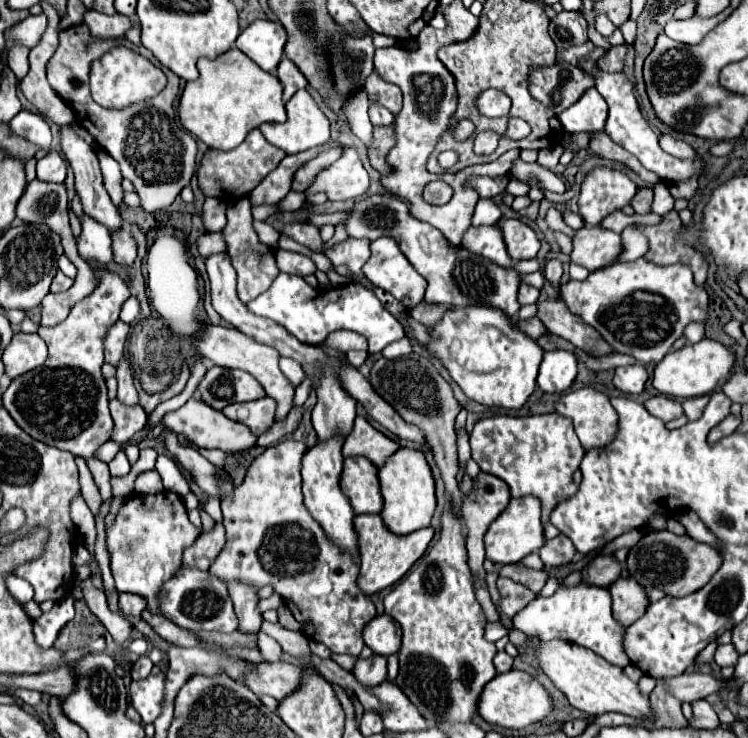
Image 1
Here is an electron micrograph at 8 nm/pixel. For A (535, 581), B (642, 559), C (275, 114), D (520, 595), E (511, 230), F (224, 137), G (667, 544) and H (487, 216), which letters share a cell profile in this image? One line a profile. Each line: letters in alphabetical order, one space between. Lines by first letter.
A
B G
C F
D
E
H

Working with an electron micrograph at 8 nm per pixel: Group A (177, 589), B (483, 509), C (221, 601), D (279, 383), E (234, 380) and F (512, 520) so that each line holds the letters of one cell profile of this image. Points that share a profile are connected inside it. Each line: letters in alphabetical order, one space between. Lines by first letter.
A C
B
D
E
F

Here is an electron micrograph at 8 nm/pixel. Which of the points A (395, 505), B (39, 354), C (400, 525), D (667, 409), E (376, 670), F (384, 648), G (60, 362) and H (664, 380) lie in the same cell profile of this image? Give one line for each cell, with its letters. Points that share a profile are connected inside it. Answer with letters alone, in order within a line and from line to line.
A C
B
D
E
F
G
H

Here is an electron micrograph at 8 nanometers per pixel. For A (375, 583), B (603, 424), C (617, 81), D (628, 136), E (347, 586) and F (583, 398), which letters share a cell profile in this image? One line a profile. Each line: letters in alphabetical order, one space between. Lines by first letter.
A
B F
C D
E

